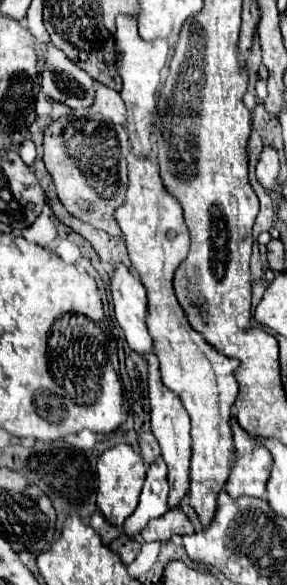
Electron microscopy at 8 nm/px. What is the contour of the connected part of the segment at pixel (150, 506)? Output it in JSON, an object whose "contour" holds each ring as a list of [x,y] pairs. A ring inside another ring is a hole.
{"contour":[[[162,458],[154,460],[148,466],[140,504],[134,510],[134,514],[124,522],[124,534],[128,534],[128,538],[140,540],[138,536],[140,536],[140,530],[146,526],[146,522],[156,516],[162,516],[168,510],[166,508],[166,500],[168,500],[166,474],[168,474],[168,470],[166,470],[166,462]]]}

